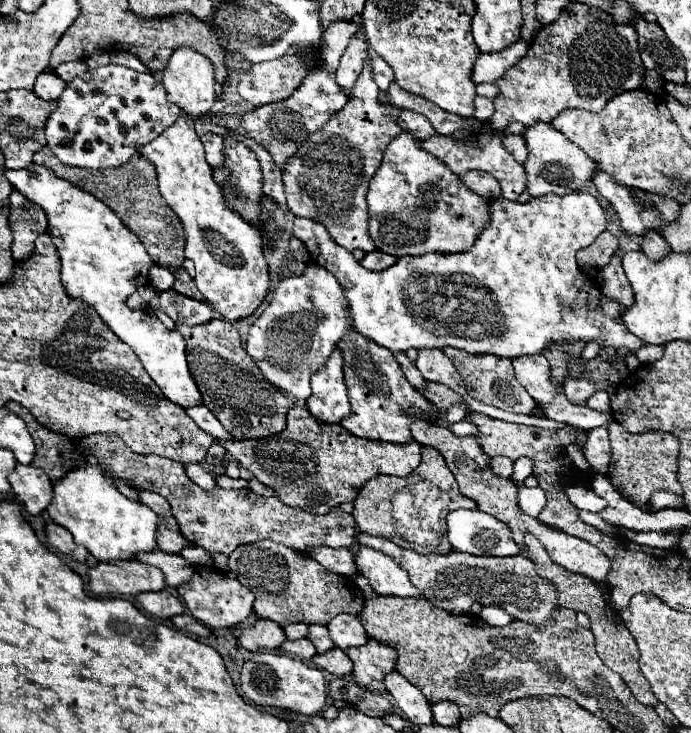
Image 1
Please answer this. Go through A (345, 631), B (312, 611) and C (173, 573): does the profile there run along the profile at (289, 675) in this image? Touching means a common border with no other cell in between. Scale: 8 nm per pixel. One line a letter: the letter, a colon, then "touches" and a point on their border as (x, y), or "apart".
A: apart
B: apart
C: apart

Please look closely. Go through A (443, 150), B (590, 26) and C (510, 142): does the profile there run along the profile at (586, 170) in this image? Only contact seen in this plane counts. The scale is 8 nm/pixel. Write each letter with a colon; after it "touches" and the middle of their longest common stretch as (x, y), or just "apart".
A: touches (525, 174)
B: touches (537, 121)
C: touches (526, 147)

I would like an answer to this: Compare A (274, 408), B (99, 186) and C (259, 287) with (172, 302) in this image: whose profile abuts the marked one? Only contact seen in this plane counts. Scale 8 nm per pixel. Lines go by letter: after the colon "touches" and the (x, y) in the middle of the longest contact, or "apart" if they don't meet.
A: touches (192, 324)
B: touches (187, 295)
C: touches (210, 304)

